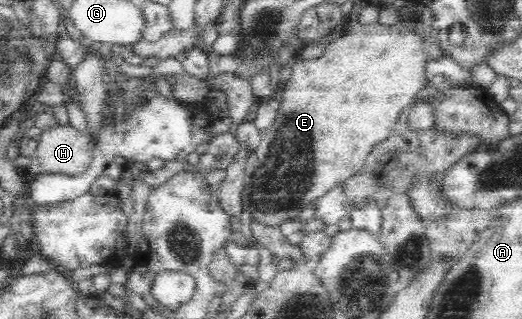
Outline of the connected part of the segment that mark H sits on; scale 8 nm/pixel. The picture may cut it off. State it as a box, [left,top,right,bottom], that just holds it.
[26,125,93,177]

